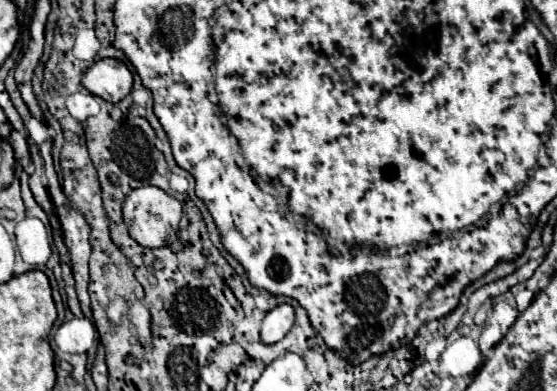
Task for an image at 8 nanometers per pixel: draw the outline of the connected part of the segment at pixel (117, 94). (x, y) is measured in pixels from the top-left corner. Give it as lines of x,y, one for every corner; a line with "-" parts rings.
103,58
103,60
95,62
83,74
83,86
91,94
95,94
111,104
117,104
131,92
133,74
121,60

